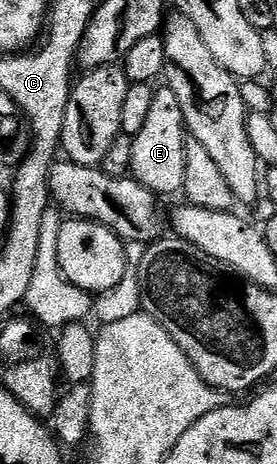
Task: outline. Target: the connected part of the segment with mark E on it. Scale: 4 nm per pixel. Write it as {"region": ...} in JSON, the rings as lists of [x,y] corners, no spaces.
{"region":[[[167,87],[158,88],[151,99],[151,112],[143,122],[143,131],[139,131],[139,135],[133,138],[131,155],[133,180],[158,195],[180,194],[183,190],[183,175],[187,171],[186,136],[183,107],[179,107],[179,99],[175,96],[175,91]]]}

